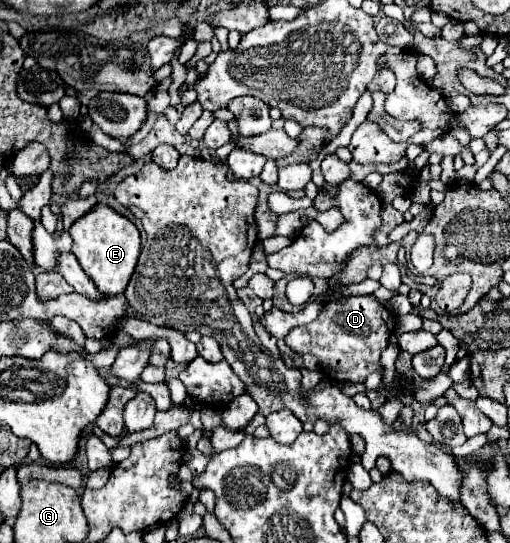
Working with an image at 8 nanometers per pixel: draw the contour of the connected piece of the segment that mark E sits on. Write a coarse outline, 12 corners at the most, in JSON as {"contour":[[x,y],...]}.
{"contour":[[98,205],[70,227],[72,253],[104,297],[124,293],[136,225]]}

